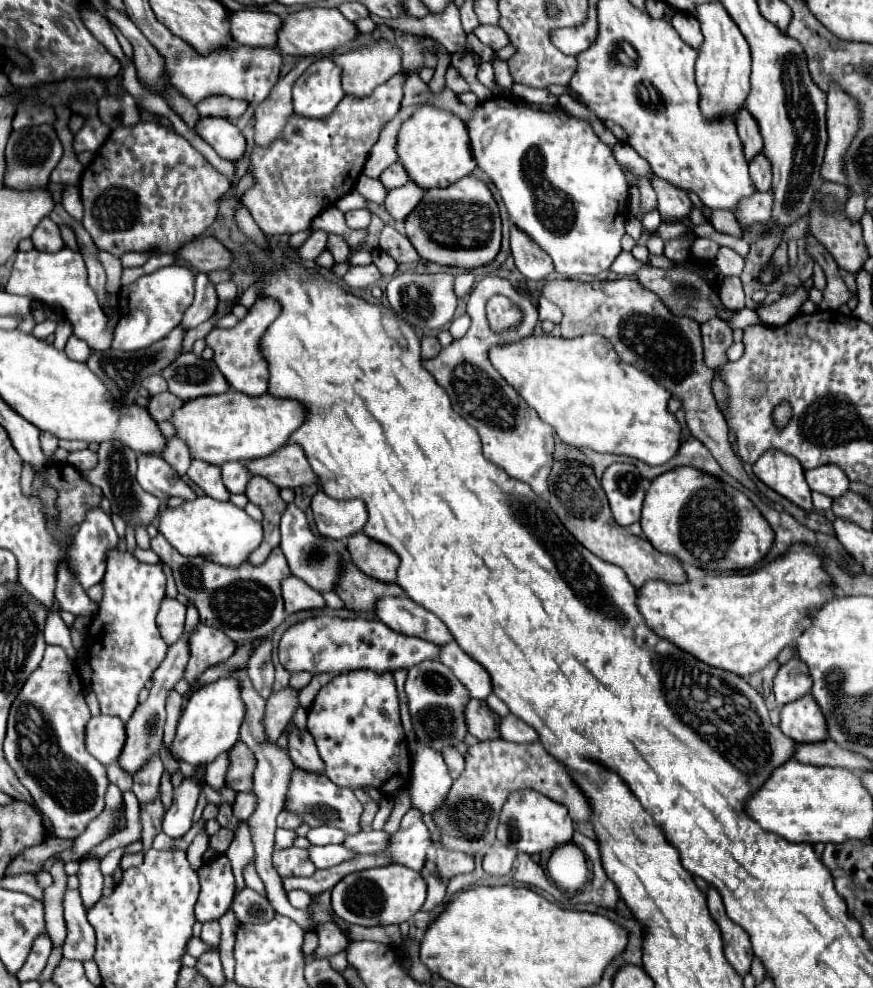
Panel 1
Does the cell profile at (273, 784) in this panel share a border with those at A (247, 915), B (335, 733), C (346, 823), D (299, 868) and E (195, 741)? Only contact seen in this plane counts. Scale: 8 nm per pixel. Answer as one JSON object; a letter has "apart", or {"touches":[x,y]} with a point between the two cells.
{"A":{"touches":[270,903]},"B":"apart","C":{"touches":[287,788]},"D":{"touches":[274,866]},"E":{"touches":[242,703]}}

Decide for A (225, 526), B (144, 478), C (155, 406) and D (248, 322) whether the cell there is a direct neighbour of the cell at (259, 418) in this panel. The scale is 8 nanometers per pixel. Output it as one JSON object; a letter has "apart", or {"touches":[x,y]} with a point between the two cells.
{"A":"apart","B":"apart","C":{"touches":[175,409]},"D":{"touches":[246,393]}}

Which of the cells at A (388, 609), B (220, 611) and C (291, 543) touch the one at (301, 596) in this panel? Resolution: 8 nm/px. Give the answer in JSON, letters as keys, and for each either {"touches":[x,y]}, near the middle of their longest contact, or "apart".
{"A":"apart","B":{"touches":[281,594]},"C":{"touches":[306,583]}}

